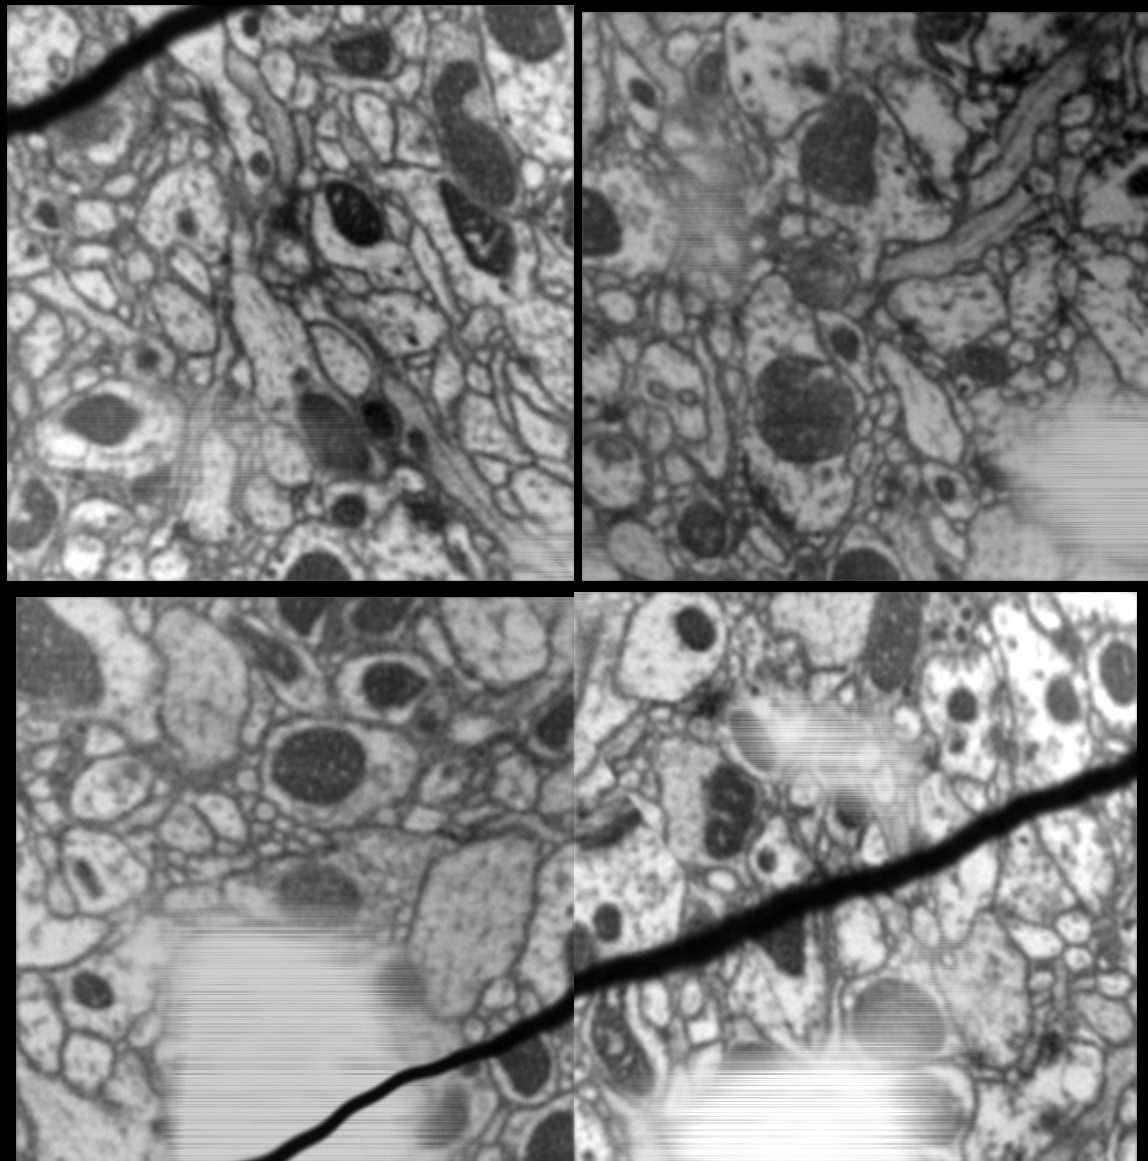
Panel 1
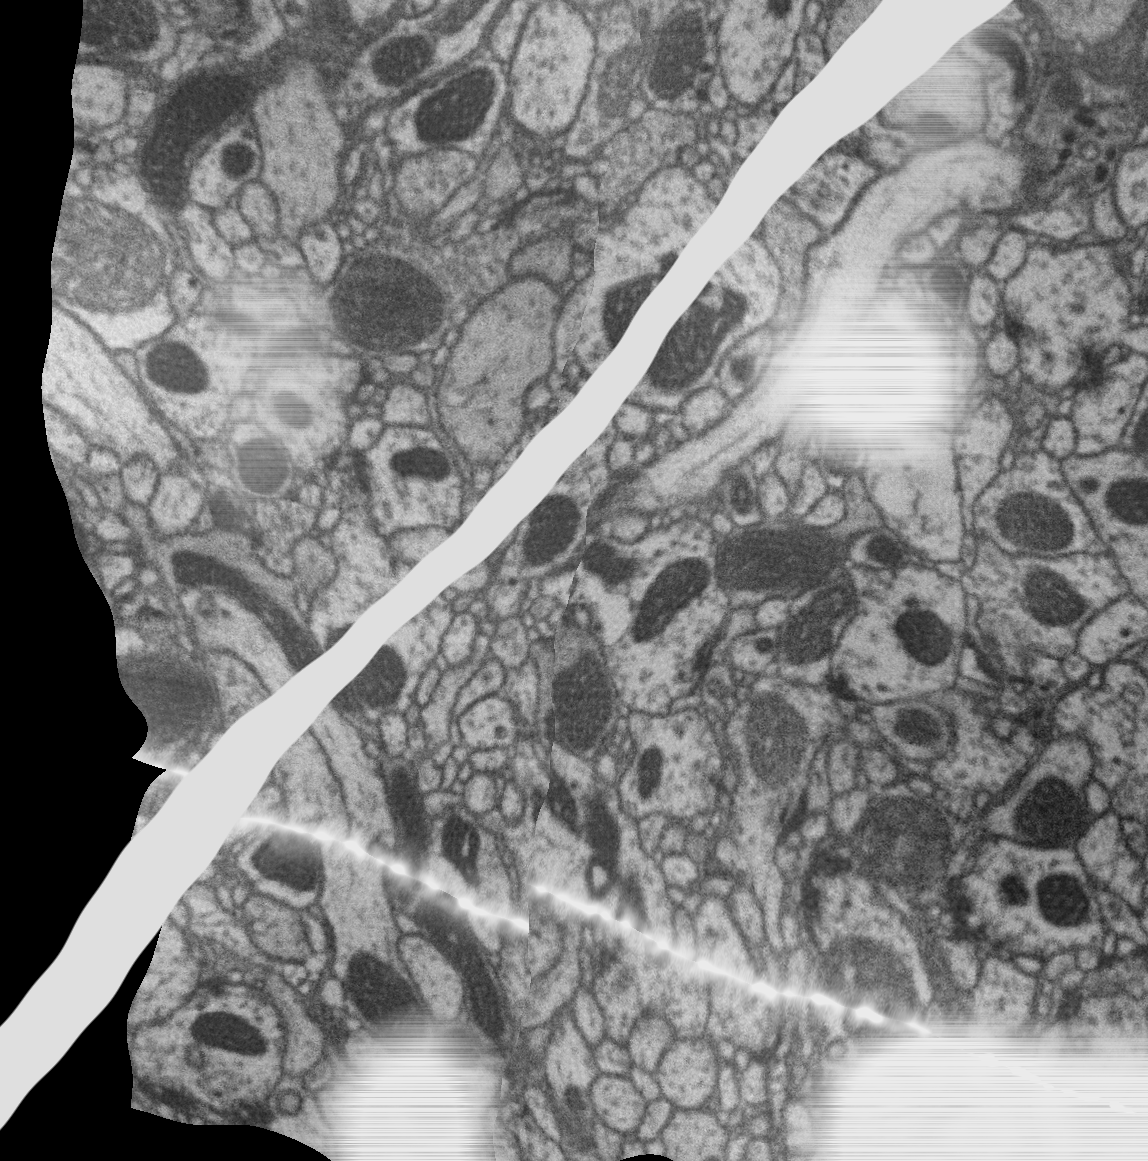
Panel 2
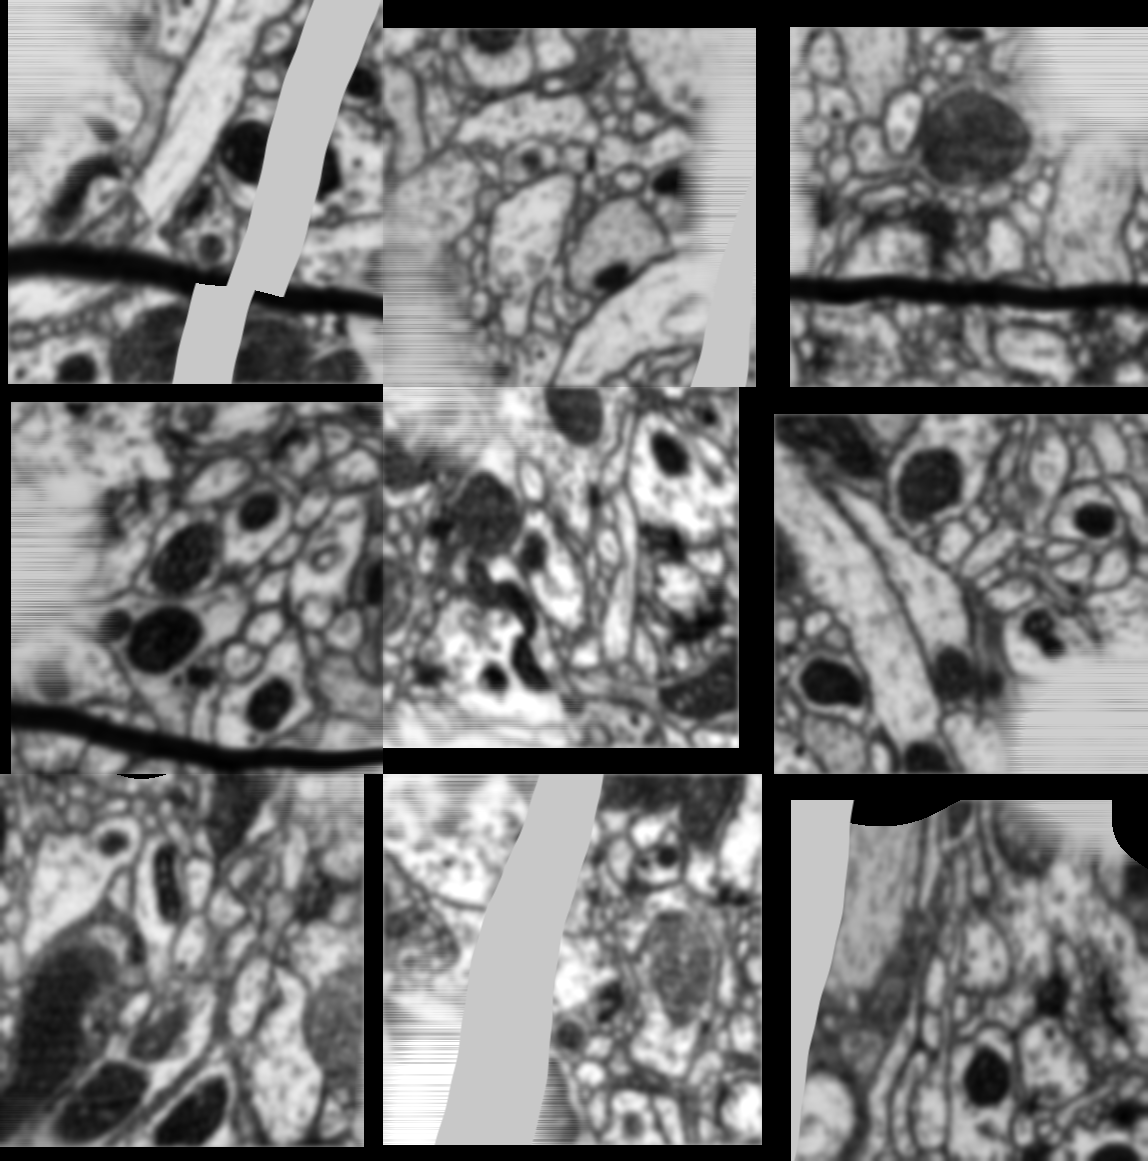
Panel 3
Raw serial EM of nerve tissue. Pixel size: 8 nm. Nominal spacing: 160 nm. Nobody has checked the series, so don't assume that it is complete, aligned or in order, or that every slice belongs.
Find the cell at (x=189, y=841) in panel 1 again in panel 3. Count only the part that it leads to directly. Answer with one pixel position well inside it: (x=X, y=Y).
(x=825, y=57)

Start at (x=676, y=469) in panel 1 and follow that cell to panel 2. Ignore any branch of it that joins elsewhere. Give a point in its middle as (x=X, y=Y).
(x=752, y=1083)

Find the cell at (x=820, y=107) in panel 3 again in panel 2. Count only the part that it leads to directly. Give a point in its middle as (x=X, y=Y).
(x=287, y=257)

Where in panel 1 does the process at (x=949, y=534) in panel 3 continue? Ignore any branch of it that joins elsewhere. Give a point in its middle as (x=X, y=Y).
(x=279, y=71)

